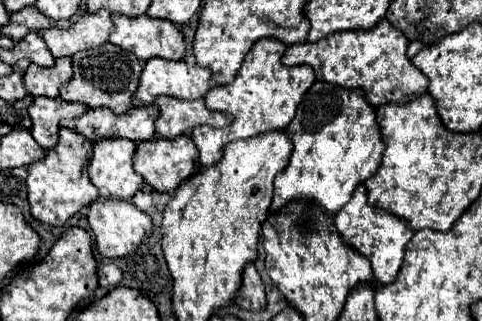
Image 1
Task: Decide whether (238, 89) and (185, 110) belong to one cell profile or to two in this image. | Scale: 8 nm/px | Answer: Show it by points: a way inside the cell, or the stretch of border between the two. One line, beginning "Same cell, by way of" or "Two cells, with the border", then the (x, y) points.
Two cells, with the border (190, 135), (198, 127), (223, 127), (231, 122), (231, 116), (227, 113), (208, 109), (205, 104), (205, 98)

